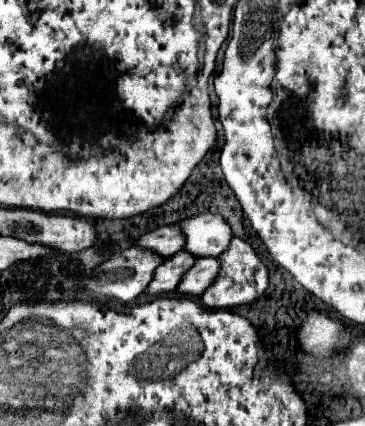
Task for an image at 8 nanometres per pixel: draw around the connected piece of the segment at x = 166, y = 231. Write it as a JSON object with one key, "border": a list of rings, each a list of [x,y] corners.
{"border":[[[171,224],[171,226],[163,226],[157,230],[145,232],[143,236],[135,240],[135,246],[151,250],[161,258],[169,258],[183,248],[183,242],[185,238],[181,236],[181,230],[175,224]]]}

